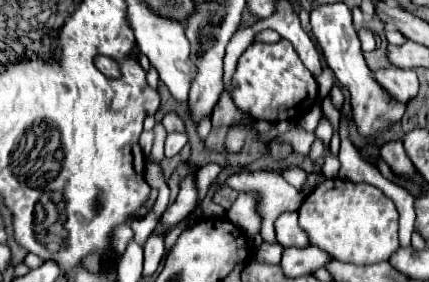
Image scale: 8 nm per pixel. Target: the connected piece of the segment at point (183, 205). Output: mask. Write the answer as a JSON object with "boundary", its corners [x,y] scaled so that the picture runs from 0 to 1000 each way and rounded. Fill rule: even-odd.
{"boundary":[[[436,617],[422,652],[417,652],[417,688],[408,702],[408,716],[385,745],[380,759],[380,787],[366,801],[371,823],[385,823],[385,809],[413,794],[417,780],[427,780],[441,752],[455,745],[459,730],[459,709],[464,709],[464,674],[459,674],[459,624],[450,617]]]}

